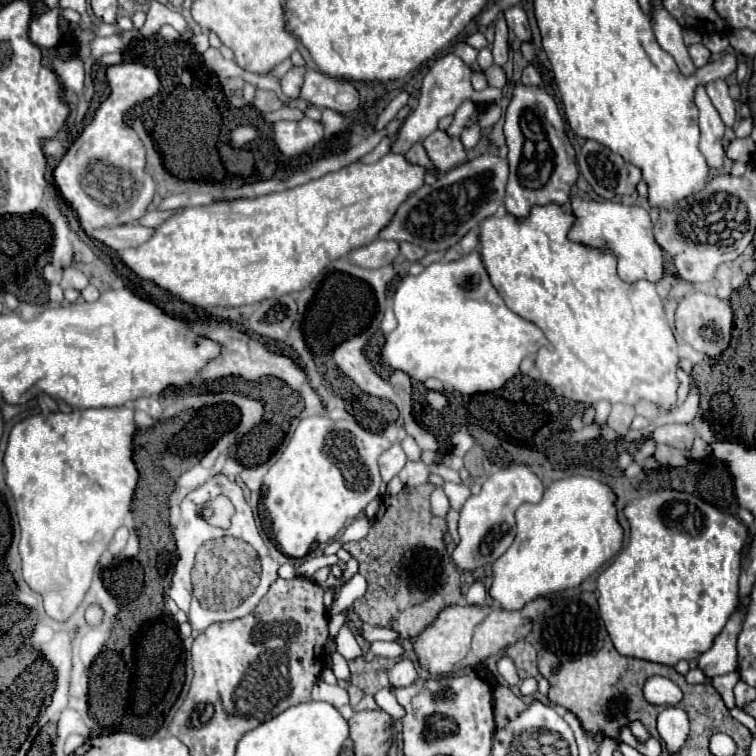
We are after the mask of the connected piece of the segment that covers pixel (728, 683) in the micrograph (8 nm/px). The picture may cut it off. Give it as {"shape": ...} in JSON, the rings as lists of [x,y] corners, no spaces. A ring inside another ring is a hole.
{"shape":[[[733,671],[733,673],[727,673],[727,675],[721,675],[721,677],[715,677],[713,679],[713,687],[721,693],[725,705],[729,709],[735,707],[735,697],[733,697],[733,687],[735,683],[739,681],[739,671]]]}

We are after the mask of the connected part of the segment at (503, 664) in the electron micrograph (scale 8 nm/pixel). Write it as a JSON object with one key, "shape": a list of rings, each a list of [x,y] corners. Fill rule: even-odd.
{"shape":[[[501,655],[499,661],[497,661],[497,671],[501,673],[501,677],[509,683],[509,685],[517,685],[519,683],[519,673],[517,673],[517,667],[513,663],[513,659],[509,655]]]}

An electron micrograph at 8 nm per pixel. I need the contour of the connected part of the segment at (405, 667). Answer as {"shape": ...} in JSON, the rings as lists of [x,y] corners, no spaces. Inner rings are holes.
{"shape":[[[403,659],[403,661],[399,661],[399,663],[387,673],[389,689],[395,691],[395,689],[401,689],[401,687],[407,687],[409,683],[415,681],[415,677],[417,677],[415,665],[413,665],[409,659]]]}

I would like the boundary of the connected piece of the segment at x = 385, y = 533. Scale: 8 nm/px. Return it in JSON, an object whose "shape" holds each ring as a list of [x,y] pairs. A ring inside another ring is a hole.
{"shape":[[[421,485],[403,489],[395,497],[383,497],[369,535],[357,543],[343,545],[357,557],[359,573],[369,583],[367,593],[353,603],[353,611],[363,623],[391,627],[399,633],[399,641],[415,639],[451,599],[461,599],[459,573],[443,545],[445,521],[431,519],[431,489],[433,485]]]}

